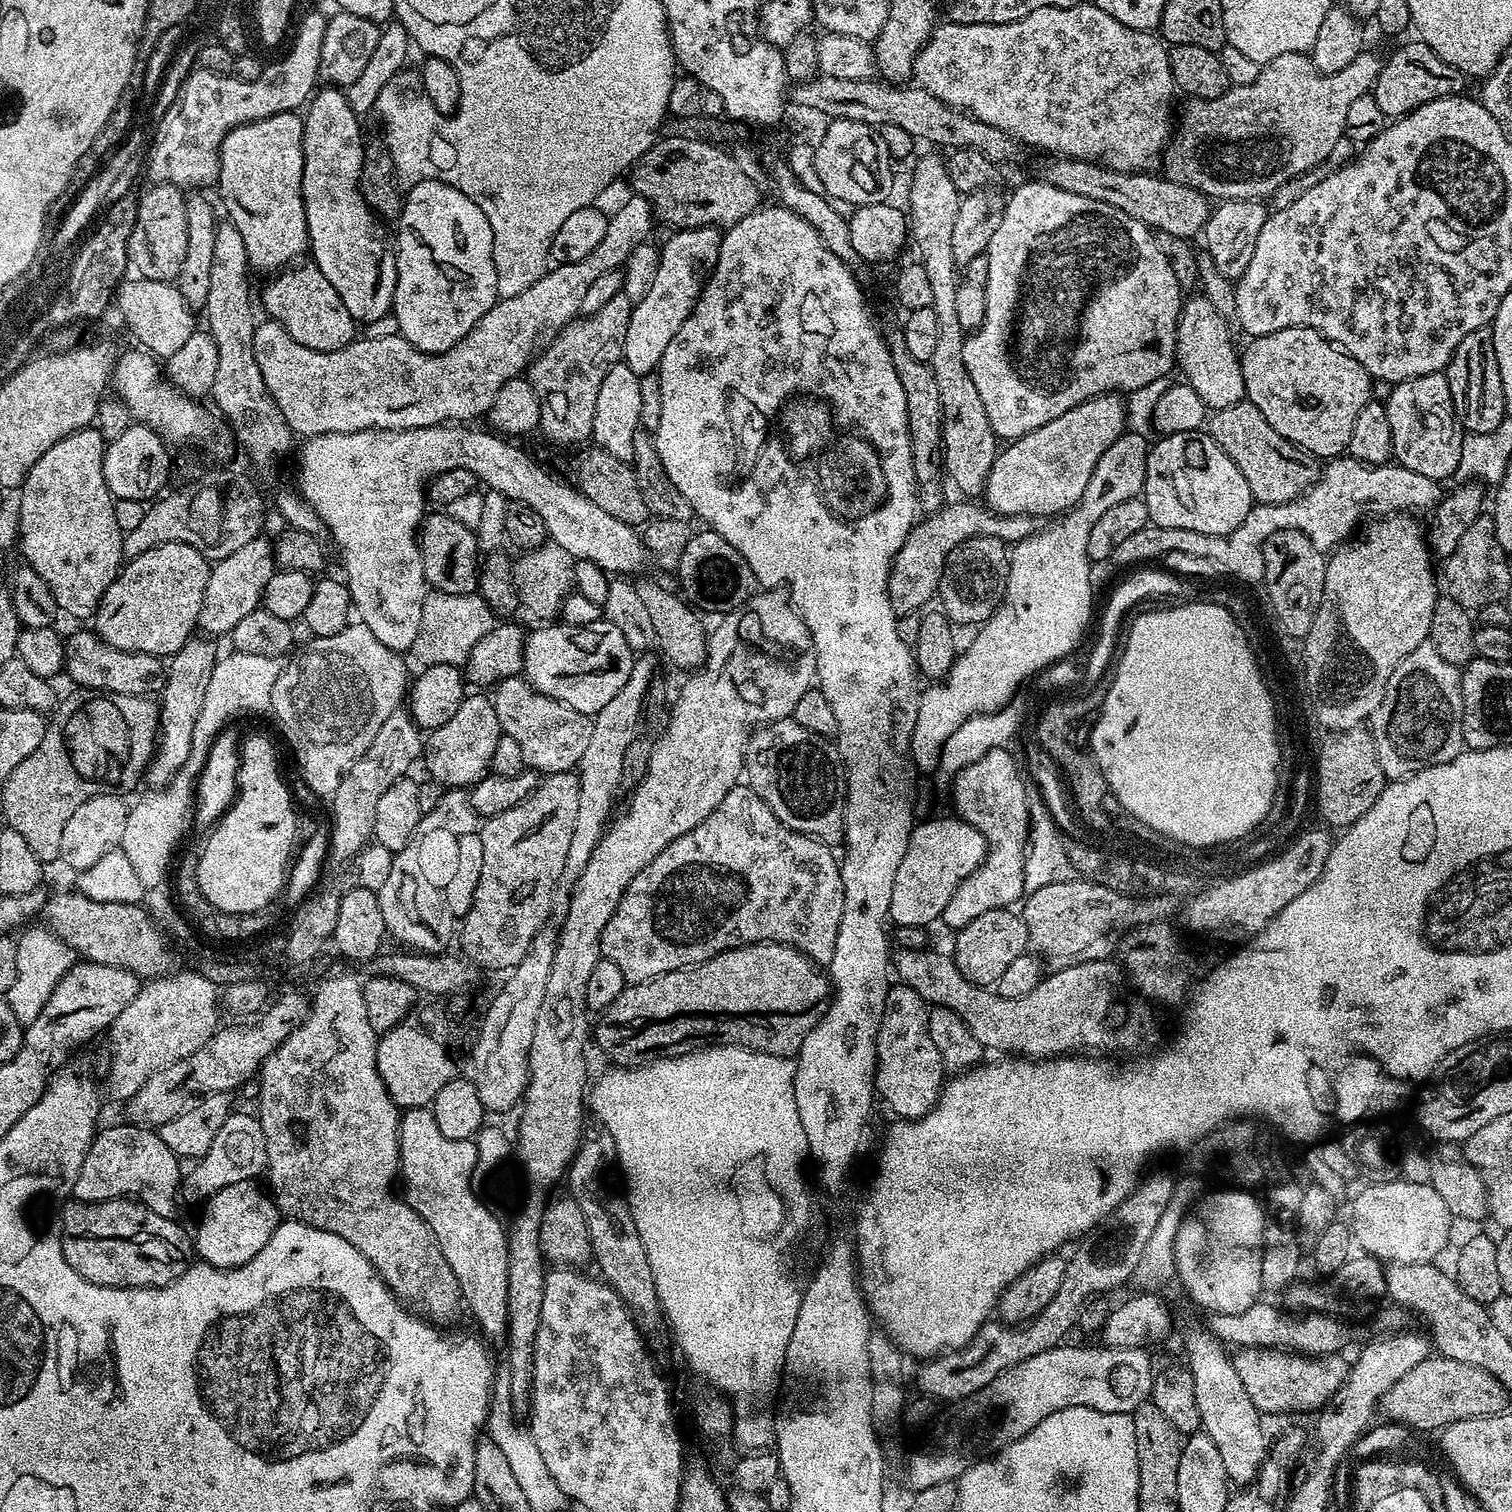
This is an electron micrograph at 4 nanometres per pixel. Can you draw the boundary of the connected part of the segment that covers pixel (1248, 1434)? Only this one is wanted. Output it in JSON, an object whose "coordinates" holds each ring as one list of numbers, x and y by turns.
{"coordinates":[[1200,1326,1185,1338,1184,1352,1188,1355,1186,1367,1194,1378,1194,1398,1198,1398,1198,1414,1203,1431,1214,1438,1214,1446,1218,1446,1222,1454,1229,1481,1236,1486,1247,1486,1259,1476,1264,1457,1270,1451,1270,1440,1264,1437,1264,1428,1260,1425,1262,1413,1256,1409,1254,1402,1250,1402,1250,1394,1246,1394,1246,1386,1242,1386,1242,1378,1238,1378,1238,1370,1232,1365,1229,1349,1220,1343,1217,1336,1210,1334,1207,1327]]}

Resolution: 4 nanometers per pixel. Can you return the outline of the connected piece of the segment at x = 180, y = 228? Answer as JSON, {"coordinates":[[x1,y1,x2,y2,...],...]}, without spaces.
{"coordinates":[[152,184,149,192,139,197,137,221,134,222,133,233,130,234,128,262,145,280,175,281,178,270,182,270,182,258,186,258,186,192,172,184]]}

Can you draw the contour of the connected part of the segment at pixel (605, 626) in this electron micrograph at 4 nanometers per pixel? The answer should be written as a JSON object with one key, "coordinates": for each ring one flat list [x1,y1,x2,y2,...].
{"coordinates":[[602,618,598,622,589,622,587,626,548,622,540,626,537,632,527,633,522,676,535,692,546,694,592,718,598,710,602,710,602,706,607,706,616,697,622,686,626,686,626,678,630,678,633,663,634,653,626,642,626,634,622,634,622,630,618,630,618,626,614,626,608,620]]}

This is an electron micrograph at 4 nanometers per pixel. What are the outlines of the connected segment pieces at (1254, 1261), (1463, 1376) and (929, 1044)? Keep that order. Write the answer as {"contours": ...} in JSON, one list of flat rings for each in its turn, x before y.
{"contours":[[[1240,1186,1228,1187,1232,1188,1210,1193,1195,1205,1191,1214,1185,1215,1172,1247,1175,1279,1180,1279,1189,1298,1204,1308,1205,1313,1240,1314,1261,1299,1260,1292,1264,1288,1264,1212,1259,1202,1248,1193,1251,1191]],[[1430,1354,1418,1366,1414,1366,1410,1374,1398,1378,1398,1382,1386,1390,1378,1408,1381,1413,1388,1415,1385,1417,1389,1421,1409,1429,1416,1424,1423,1425,1430,1433,1435,1433,1466,1418,1496,1416,1509,1407,1508,1396,1510,1392,1504,1383,1486,1370,1466,1362,1456,1362,1454,1358]],[[899,982,893,983,886,994,884,1017,878,1030,876,1039,876,1090,875,1095,880,1096,893,1108,895,1114,902,1120,917,1120,922,1118,936,1105,940,1097,940,1090,946,1083,946,1065,942,1054,938,1054,938,1046,930,1038,928,1025,929,1005,910,986]]]}

